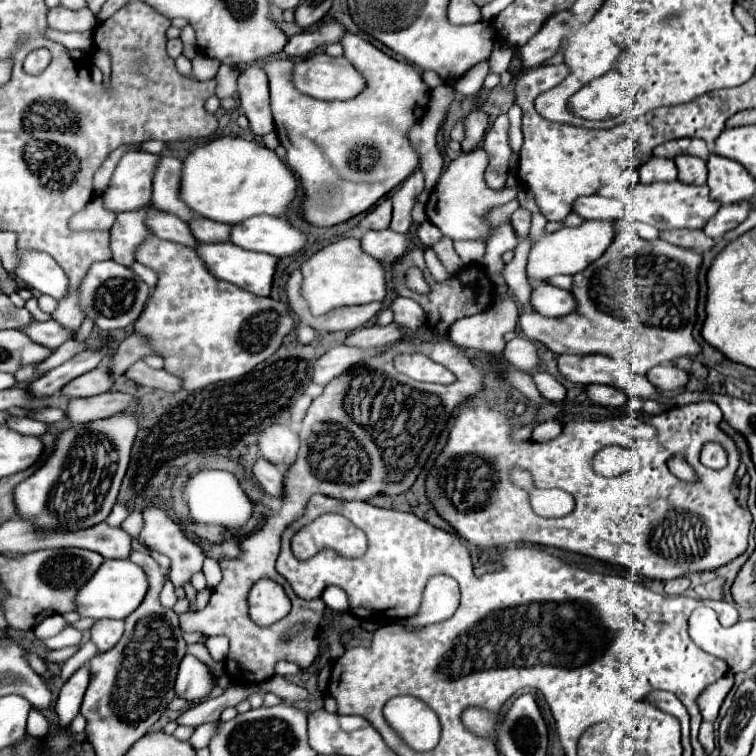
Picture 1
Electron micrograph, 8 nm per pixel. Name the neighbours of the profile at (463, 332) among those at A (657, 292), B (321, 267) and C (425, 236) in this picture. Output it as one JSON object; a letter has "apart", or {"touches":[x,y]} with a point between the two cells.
{"A":{"touches":[517,319]},"B":"apart","C":"apart"}

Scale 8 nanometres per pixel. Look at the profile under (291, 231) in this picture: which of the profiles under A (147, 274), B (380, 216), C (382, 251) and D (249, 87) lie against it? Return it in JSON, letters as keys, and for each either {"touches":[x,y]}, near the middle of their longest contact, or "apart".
{"A":"apart","B":"apart","C":"apart","D":"apart"}

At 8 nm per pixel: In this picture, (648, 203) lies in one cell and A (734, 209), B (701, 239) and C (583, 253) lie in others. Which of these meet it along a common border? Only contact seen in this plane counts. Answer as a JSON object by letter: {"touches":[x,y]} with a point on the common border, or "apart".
{"A":{"touches":[711,216]},"B":{"touches":[681,227]},"C":"apart"}

